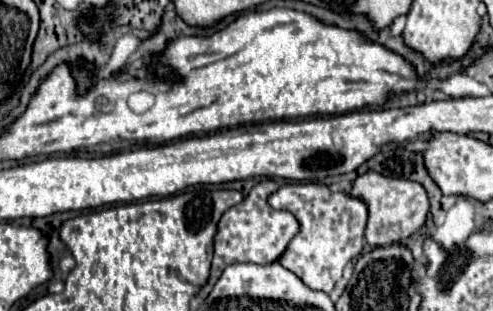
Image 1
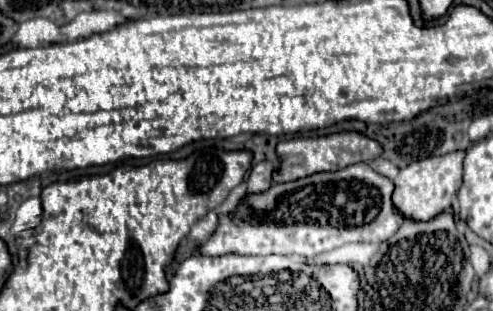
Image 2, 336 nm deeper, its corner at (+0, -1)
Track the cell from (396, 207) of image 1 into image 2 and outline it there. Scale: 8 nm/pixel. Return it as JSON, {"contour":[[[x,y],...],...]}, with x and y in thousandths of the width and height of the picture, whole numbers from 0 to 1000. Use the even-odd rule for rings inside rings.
{"contour":[[[923,486],[895,505],[866,505],[858,518],[842,518],[822,543],[813,543],[813,556],[801,576],[797,659],[822,698],[834,698],[846,711],[870,711],[882,691],[911,672],[939,582],[939,505],[943,505],[943,486]]]}

